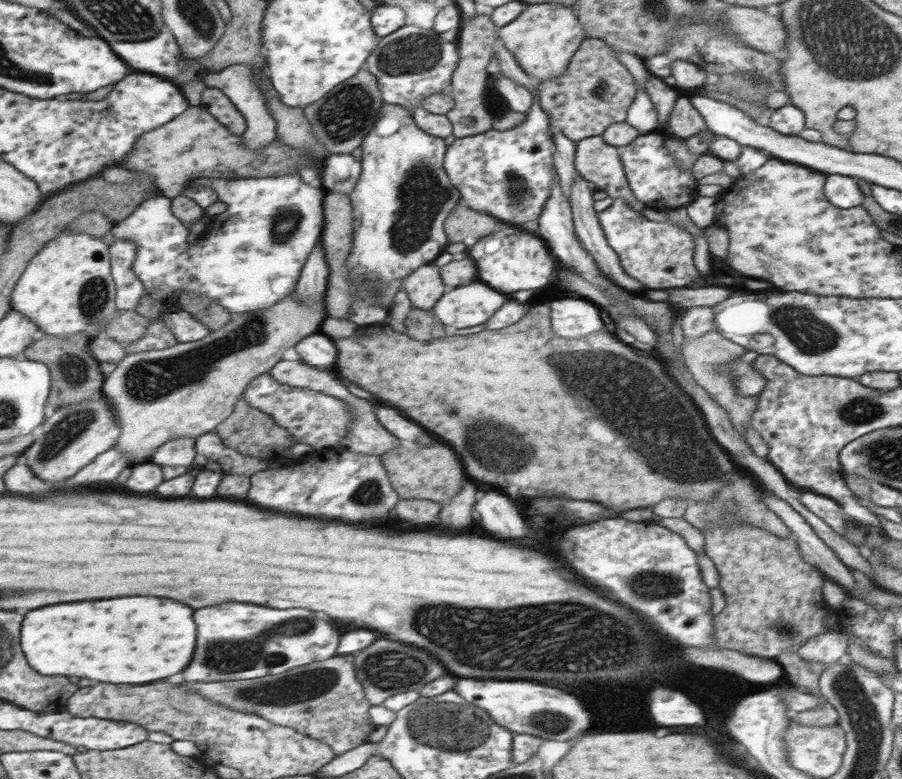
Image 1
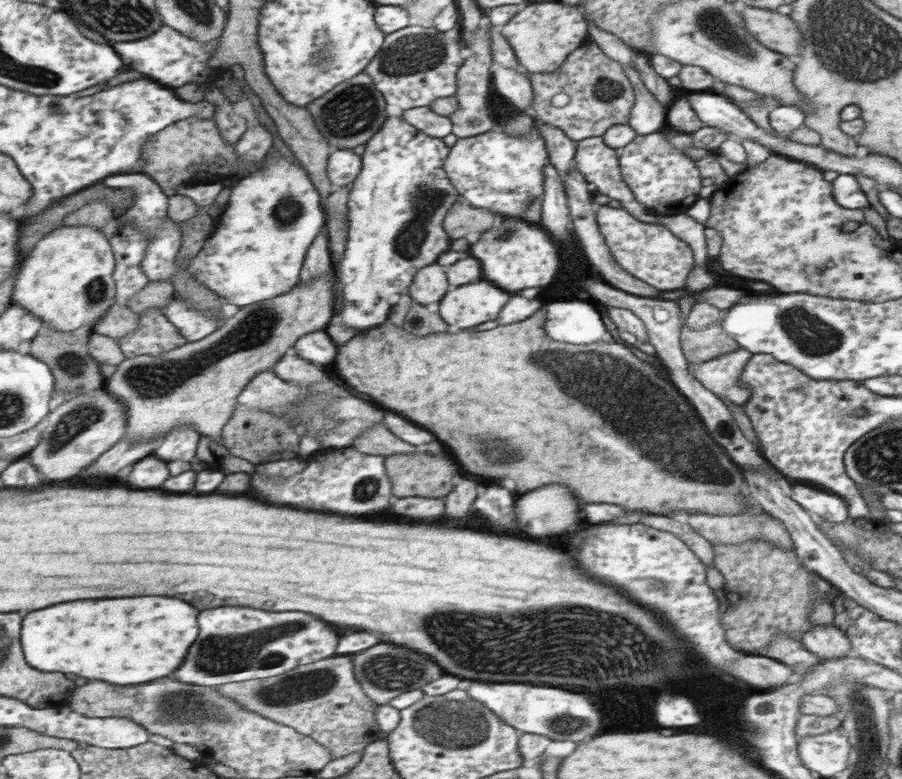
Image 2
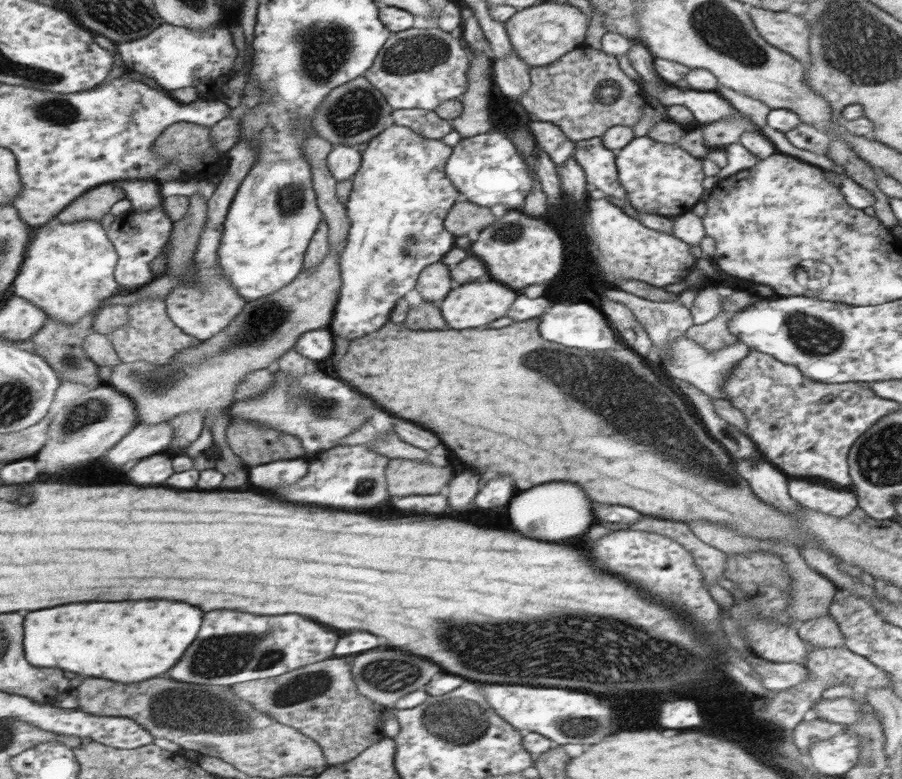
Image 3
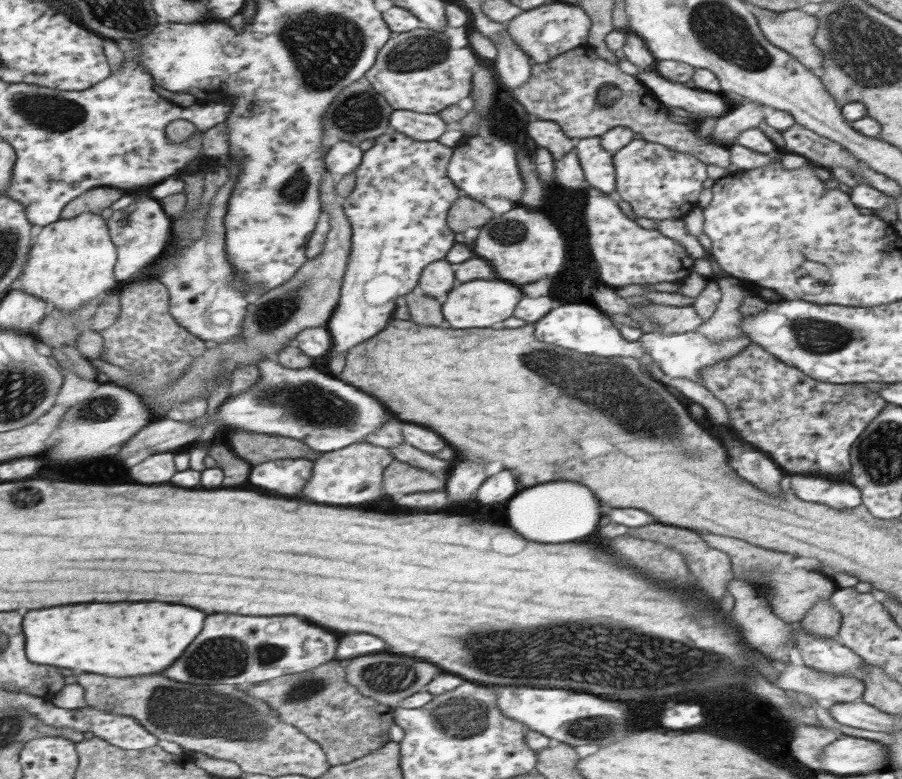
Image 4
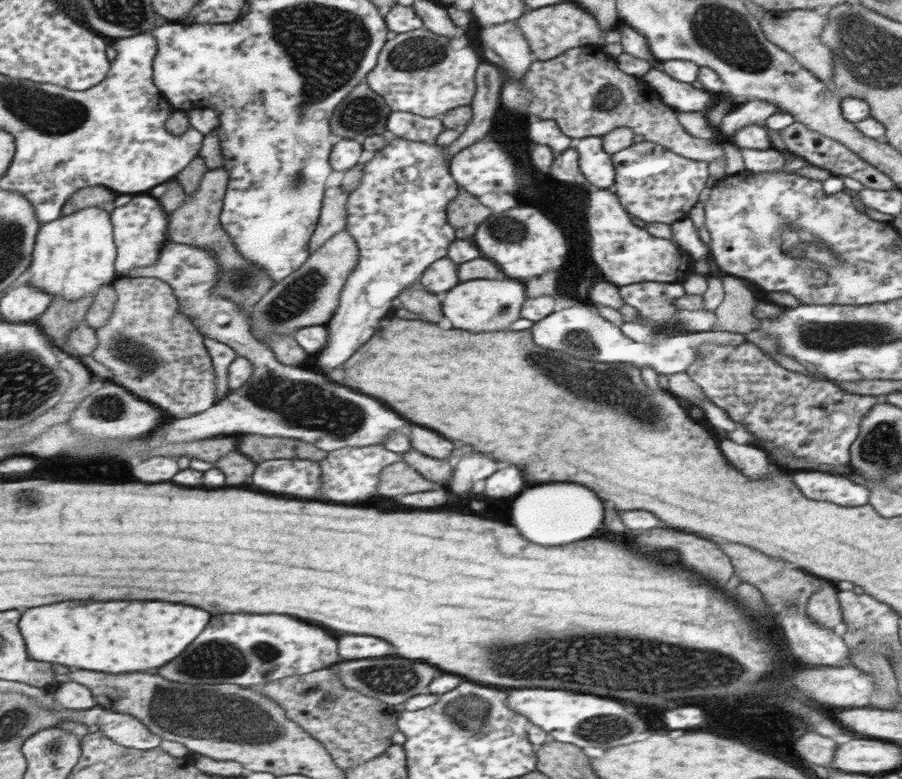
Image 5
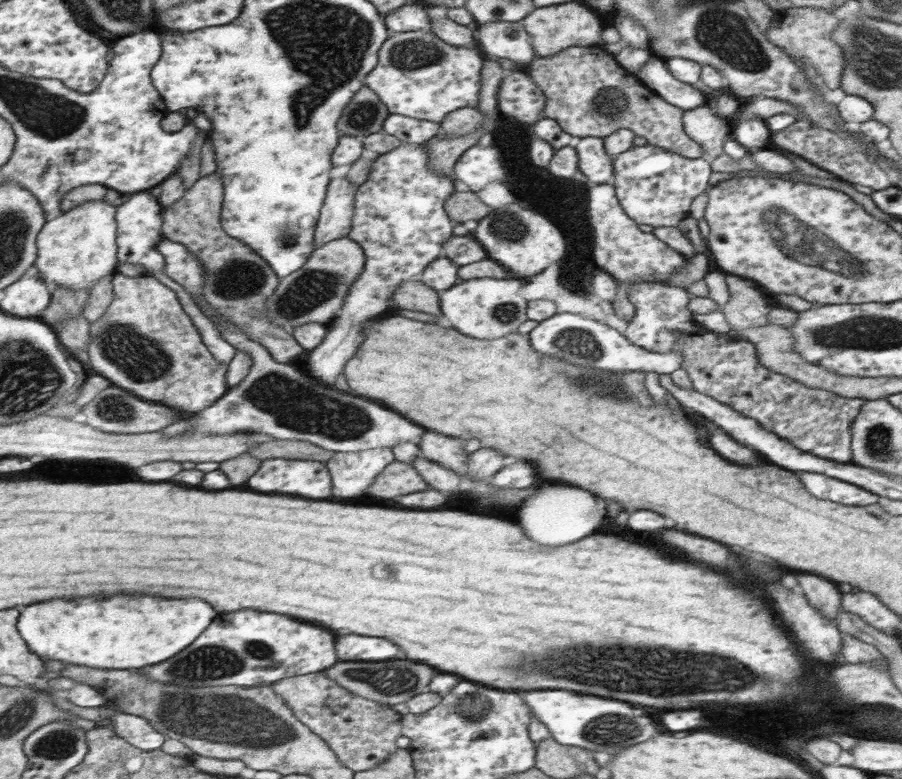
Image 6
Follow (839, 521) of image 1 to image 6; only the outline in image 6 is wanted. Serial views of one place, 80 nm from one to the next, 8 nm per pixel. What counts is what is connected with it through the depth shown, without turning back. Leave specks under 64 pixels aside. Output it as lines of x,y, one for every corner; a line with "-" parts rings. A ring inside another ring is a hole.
803,472
799,476
807,492
818,500
831,500
847,506
865,506
877,503
878,497
859,485
823,473

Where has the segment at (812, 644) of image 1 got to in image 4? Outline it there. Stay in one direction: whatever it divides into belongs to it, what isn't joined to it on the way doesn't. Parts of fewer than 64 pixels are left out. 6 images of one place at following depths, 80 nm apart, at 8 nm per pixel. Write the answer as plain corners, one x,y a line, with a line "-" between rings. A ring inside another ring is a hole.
829,599
818,600
799,621
802,631
825,637
835,638
840,629
840,614

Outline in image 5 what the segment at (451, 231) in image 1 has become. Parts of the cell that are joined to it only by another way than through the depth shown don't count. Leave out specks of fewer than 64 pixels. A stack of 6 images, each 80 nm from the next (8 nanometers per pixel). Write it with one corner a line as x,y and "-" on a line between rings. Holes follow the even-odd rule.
459,191
454,199
447,203
447,216
449,223
455,228
463,228
466,224
479,224
483,222
491,210
478,201
478,197
470,195
467,191

